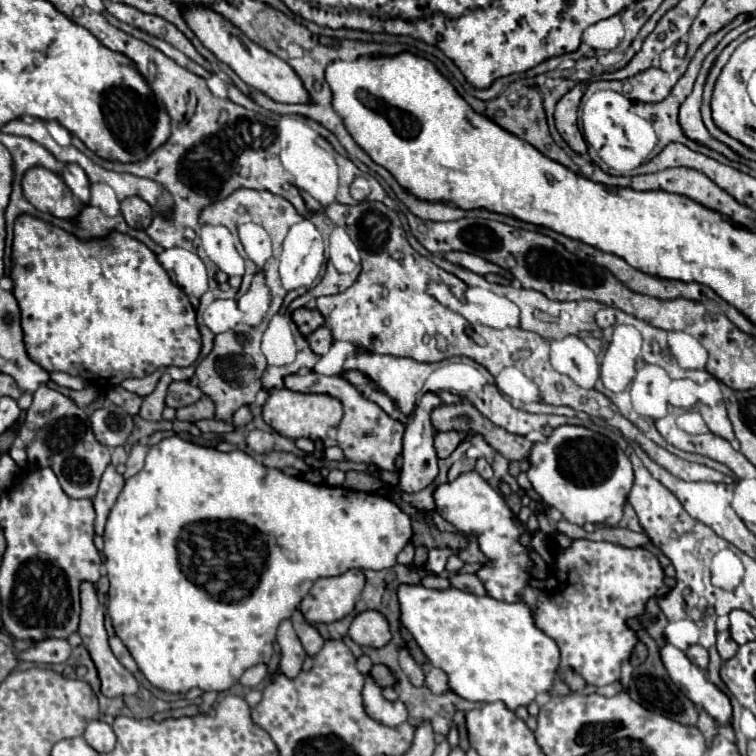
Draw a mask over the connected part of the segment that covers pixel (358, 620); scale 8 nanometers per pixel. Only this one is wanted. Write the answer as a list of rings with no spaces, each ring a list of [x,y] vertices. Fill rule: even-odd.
[[[364,610],[364,612],[360,612],[352,620],[348,636],[356,644],[360,644],[360,646],[372,646],[372,648],[382,648],[392,638],[388,620],[378,610]]]

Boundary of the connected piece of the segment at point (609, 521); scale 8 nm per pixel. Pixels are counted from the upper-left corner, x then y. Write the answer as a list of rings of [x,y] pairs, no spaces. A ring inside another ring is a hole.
[[[560,426],[548,436],[546,442],[534,444],[528,460],[530,460],[528,478],[534,490],[542,496],[546,504],[560,510],[568,522],[578,526],[584,526],[586,522],[618,526],[618,522],[622,520],[622,508],[634,484],[634,470],[628,456],[616,442],[582,426]]]

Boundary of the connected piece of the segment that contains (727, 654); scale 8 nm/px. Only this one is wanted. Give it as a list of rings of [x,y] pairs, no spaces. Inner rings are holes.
[[[728,630],[718,632],[718,642],[716,642],[716,646],[718,646],[718,652],[720,652],[722,660],[732,658],[732,656],[736,654],[736,650],[738,650],[738,644],[732,640],[732,636],[730,636]]]

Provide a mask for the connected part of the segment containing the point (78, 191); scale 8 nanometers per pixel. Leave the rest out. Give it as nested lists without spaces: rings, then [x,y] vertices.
[[[66,164],[64,170],[62,170],[62,180],[66,182],[66,186],[72,190],[72,194],[82,204],[88,204],[88,200],[90,200],[90,180],[80,166]]]

